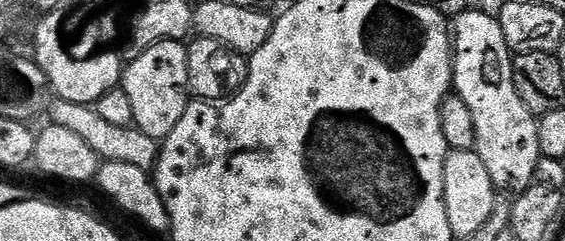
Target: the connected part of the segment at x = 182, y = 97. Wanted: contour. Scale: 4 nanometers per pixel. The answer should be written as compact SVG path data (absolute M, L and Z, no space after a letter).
M180 41L156 43L156 47L148 47L140 59L129 62L122 71L122 90L132 102L134 125L144 131L144 135L152 135L158 142L165 141L172 131L176 131L176 123L184 119L186 106L192 100L188 83L188 51Z

